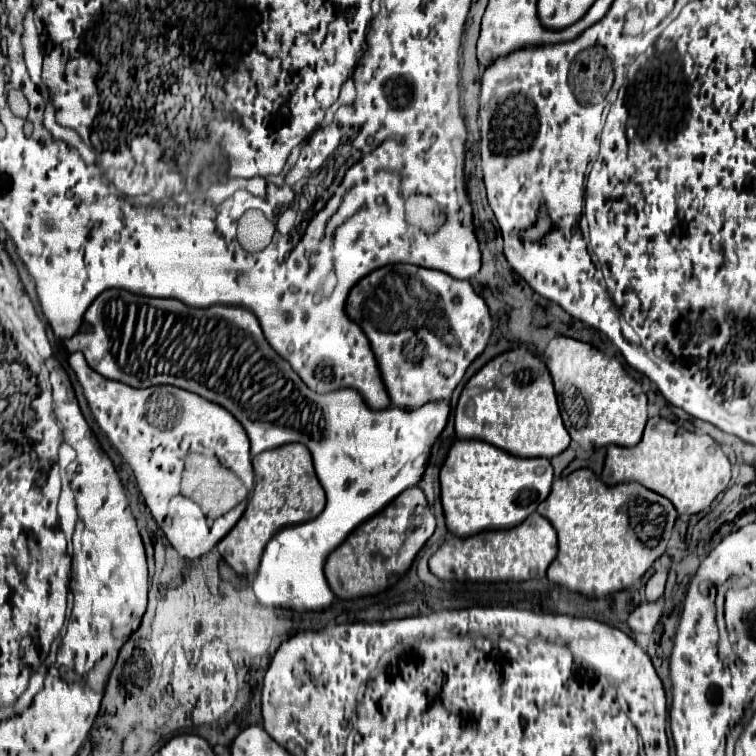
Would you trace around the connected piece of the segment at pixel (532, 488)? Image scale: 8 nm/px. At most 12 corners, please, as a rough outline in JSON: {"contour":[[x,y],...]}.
{"contour":[[455,440],[441,466],[449,532],[521,524],[549,496],[547,458]]}

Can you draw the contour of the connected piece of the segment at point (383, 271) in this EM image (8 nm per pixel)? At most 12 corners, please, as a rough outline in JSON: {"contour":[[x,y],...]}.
{"contour":[[387,264],[347,300],[391,402],[449,400],[493,322],[469,280]]}

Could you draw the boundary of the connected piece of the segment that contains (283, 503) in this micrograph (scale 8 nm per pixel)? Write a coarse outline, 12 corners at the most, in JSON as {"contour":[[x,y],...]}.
{"contour":[[305,444],[253,456],[255,488],[217,544],[239,574],[265,544],[325,508]]}

